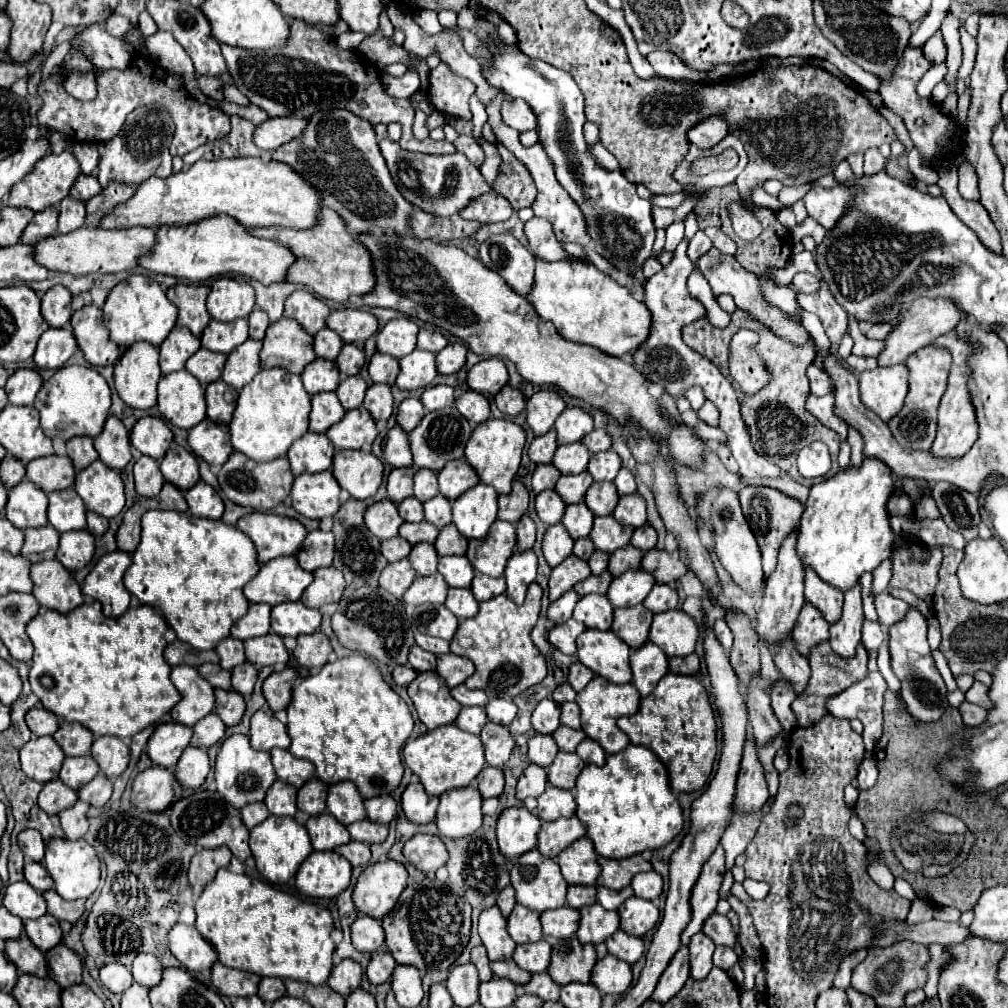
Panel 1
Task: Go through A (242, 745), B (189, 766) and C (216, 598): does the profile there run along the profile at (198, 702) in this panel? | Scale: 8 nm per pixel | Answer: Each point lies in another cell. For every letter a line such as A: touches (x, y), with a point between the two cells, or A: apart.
A: apart
B: apart
C: apart

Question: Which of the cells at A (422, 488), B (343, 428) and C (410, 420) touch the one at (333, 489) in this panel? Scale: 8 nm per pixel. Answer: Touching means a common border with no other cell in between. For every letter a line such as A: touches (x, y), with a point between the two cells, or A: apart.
A: apart
B: apart
C: apart

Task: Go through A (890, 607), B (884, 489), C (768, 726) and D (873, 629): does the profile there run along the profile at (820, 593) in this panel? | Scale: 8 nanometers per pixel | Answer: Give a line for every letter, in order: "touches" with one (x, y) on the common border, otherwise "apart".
A: apart
B: touches (823, 580)
C: apart
D: apart

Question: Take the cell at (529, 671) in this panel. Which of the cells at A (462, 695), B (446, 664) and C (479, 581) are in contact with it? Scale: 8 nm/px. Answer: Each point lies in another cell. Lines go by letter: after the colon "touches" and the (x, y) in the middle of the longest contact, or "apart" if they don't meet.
A: touches (477, 689)
B: touches (467, 658)
C: touches (491, 598)

